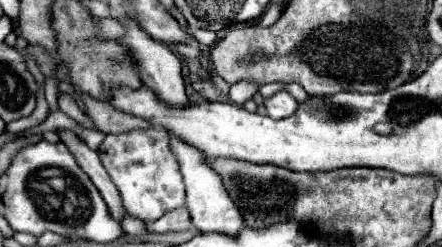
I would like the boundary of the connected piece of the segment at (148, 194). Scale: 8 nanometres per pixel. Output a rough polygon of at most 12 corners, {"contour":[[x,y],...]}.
{"contour":[[165,128],[107,134],[99,158],[145,222],[185,206]]}

